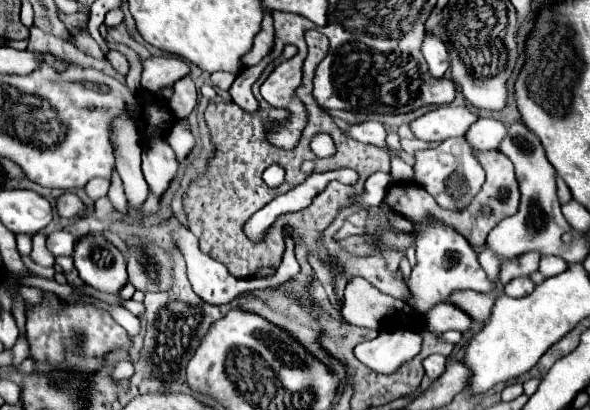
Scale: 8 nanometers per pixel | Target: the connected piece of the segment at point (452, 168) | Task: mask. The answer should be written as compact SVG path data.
M450 138L442 142L436 148L420 150L416 152L416 164L414 174L418 184L446 210L458 212L464 210L472 198L478 194L484 184L484 168L480 162L472 156L472 150L468 148L464 138Z

